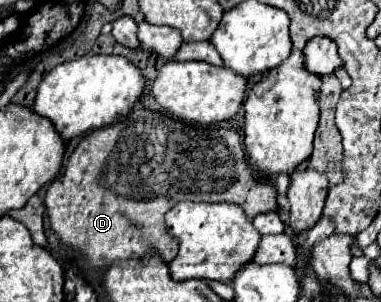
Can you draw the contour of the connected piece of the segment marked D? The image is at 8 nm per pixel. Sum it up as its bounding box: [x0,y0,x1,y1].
[45,108,279,266]

